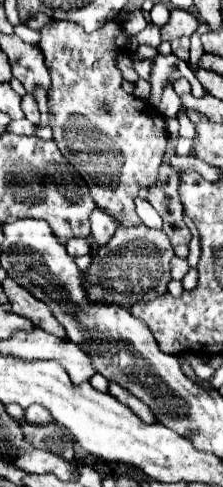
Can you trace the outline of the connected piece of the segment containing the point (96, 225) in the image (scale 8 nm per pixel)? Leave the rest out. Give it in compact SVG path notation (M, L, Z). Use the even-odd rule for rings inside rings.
M95 209L91 213L91 235L95 237L97 245L99 243L107 243L107 237L111 237L111 233L115 233L117 225L113 221L113 217L105 211L105 209Z

